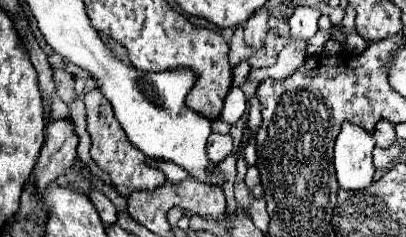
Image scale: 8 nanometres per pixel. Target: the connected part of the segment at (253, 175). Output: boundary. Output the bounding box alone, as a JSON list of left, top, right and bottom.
[246,167,262,197]

